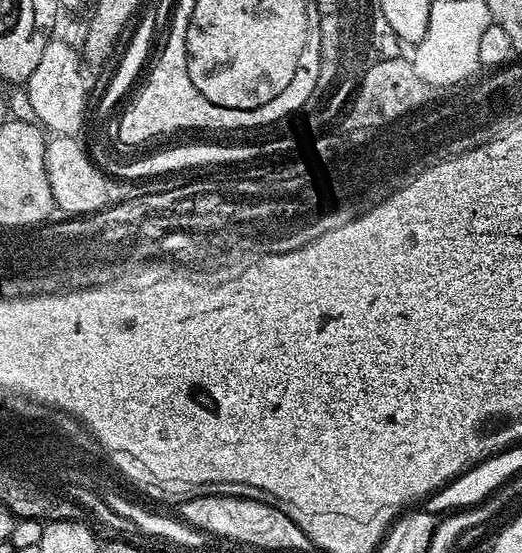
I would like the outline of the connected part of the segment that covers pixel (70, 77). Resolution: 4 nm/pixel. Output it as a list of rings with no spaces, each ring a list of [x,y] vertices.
[[[51,38],[38,67],[25,83],[27,100],[34,112],[33,115],[50,133],[60,137],[78,137],[83,126],[85,100],[89,94],[89,80],[85,72],[82,53],[67,42]]]

